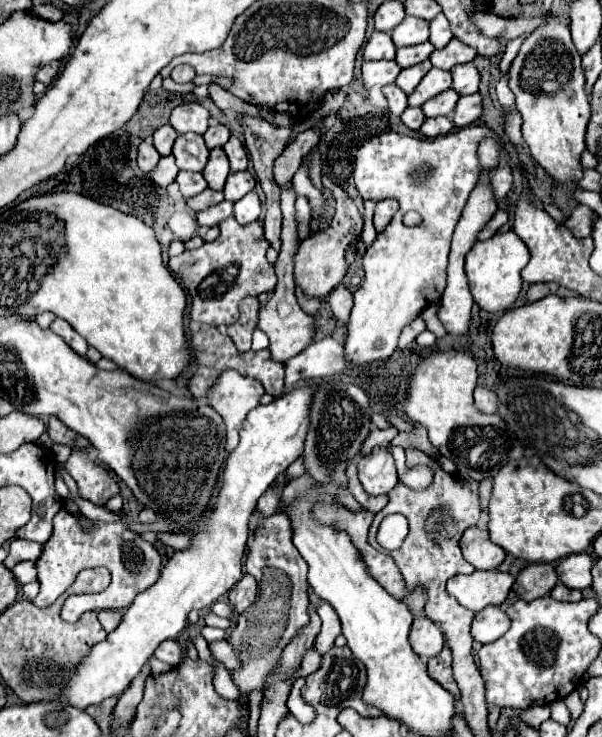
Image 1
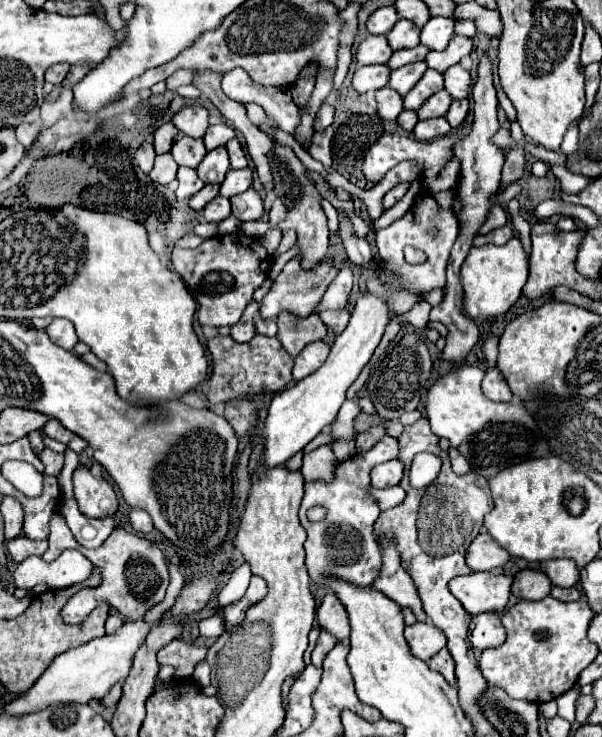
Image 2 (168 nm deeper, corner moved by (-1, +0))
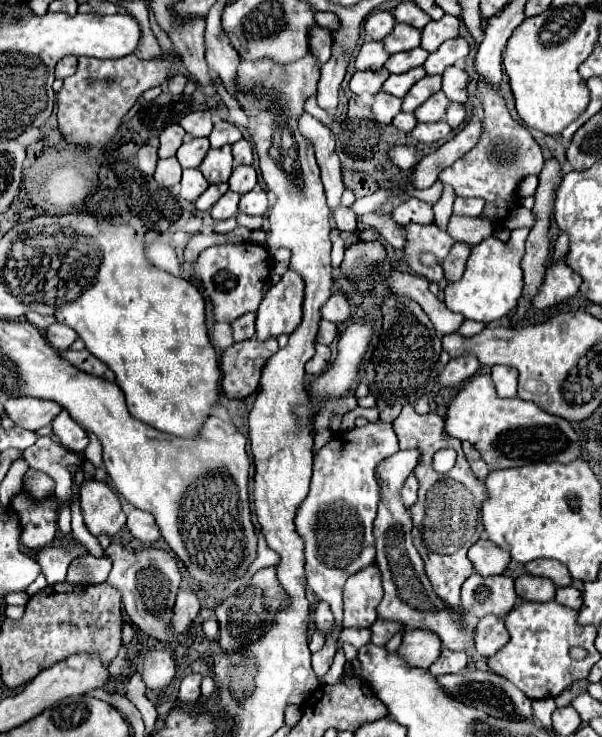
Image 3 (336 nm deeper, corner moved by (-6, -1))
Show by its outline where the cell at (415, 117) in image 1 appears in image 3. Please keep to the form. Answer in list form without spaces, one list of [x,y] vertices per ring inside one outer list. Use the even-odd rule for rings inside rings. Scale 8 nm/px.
[[[400,112],[400,114],[398,114],[394,120],[392,120],[392,124],[394,124],[398,130],[402,130],[402,132],[412,132],[412,128],[414,128],[418,122],[416,122],[414,114]]]

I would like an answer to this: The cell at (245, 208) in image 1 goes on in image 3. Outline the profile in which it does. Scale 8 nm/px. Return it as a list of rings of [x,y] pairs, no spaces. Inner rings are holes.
[[[250,190],[240,198],[240,212],[256,216],[266,214],[268,210],[268,194],[266,190]]]

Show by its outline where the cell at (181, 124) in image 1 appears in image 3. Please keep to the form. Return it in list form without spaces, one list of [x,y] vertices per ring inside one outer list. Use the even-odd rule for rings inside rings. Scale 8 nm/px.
[[[208,110],[192,112],[180,120],[180,126],[192,136],[210,136],[212,132],[212,114]]]

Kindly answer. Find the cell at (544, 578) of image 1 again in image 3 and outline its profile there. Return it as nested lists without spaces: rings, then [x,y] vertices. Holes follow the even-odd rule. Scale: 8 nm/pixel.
[[[522,574],[516,578],[516,594],[522,600],[530,600],[530,602],[550,602],[554,600],[556,586],[548,578]]]

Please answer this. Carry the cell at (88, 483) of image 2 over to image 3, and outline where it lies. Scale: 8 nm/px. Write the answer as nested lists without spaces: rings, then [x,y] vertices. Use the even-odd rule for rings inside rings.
[[[88,480],[80,486],[80,506],[84,524],[94,536],[114,536],[126,524],[120,498],[104,482]]]

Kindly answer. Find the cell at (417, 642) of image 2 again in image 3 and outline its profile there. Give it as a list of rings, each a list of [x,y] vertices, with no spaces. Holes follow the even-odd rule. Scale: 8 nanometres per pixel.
[[[408,630],[402,636],[402,644],[398,648],[398,656],[404,658],[410,666],[428,670],[432,662],[440,656],[440,640],[436,634],[428,630]]]

